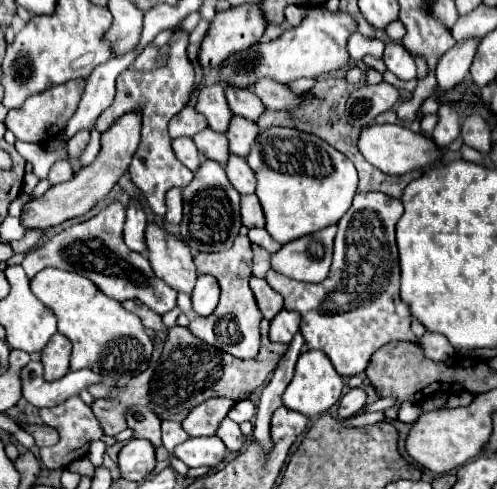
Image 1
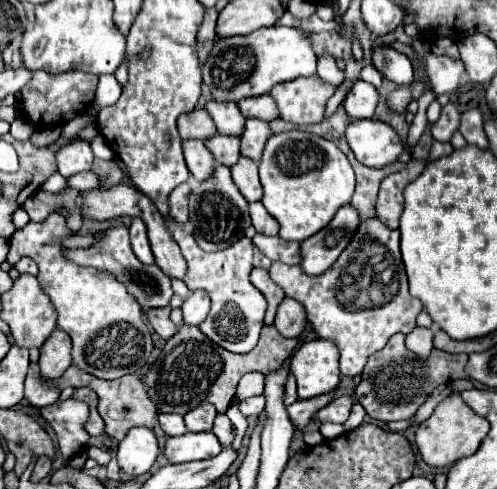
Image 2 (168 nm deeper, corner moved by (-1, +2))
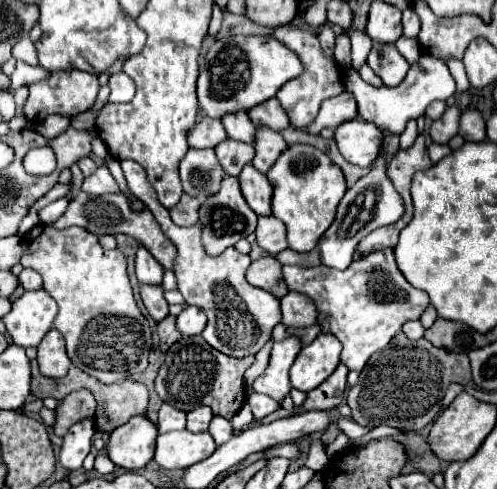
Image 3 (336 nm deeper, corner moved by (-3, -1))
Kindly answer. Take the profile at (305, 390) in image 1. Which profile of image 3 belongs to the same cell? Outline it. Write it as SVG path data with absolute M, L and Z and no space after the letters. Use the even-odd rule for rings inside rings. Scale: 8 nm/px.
M321 333L311 345L303 347L291 367L291 387L309 393L317 389L339 365L341 343L331 333Z

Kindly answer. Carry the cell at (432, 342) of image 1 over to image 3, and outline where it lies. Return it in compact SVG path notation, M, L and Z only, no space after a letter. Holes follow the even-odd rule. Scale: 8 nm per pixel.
M407 321L405 325L403 325L403 333L411 339L411 341L417 341L417 339L421 339L423 337L423 325L421 325L421 321Z

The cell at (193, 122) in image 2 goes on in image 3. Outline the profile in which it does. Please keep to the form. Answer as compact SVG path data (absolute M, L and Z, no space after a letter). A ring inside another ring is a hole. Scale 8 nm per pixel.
M203 117L199 123L195 123L195 127L187 133L187 141L189 147L195 149L207 149L207 147L215 147L219 145L223 139L227 139L227 133L221 125L221 121L215 121L211 117Z

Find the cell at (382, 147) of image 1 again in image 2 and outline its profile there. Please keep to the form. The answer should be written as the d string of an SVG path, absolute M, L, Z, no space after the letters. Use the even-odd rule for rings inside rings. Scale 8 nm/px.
M355 120L347 126L345 138L355 158L371 168L381 168L399 158L403 142L391 126L379 120Z

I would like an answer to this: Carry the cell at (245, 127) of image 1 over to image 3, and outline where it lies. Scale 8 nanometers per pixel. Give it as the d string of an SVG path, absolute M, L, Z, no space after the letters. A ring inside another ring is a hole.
M265 125L257 127L255 133L255 157L251 161L251 165L255 169L259 169L261 173L267 173L269 167L277 161L277 157L281 155L281 151L287 147L287 143L283 141L281 133L267 129Z

